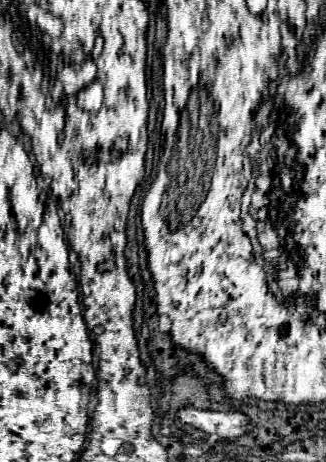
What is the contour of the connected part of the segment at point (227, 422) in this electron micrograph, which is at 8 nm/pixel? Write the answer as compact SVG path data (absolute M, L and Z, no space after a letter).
M185 407L179 411L179 419L189 423L205 433L217 433L219 437L239 437L251 429L249 419L243 413L215 413L215 411L201 411L193 407Z

